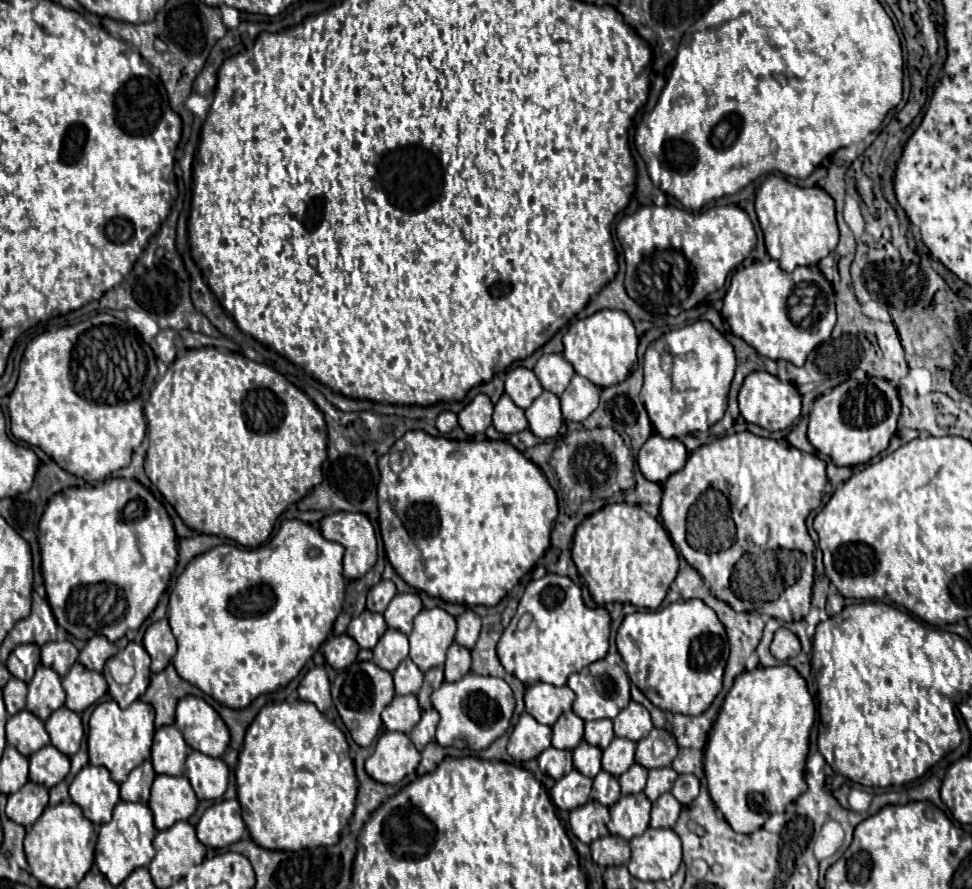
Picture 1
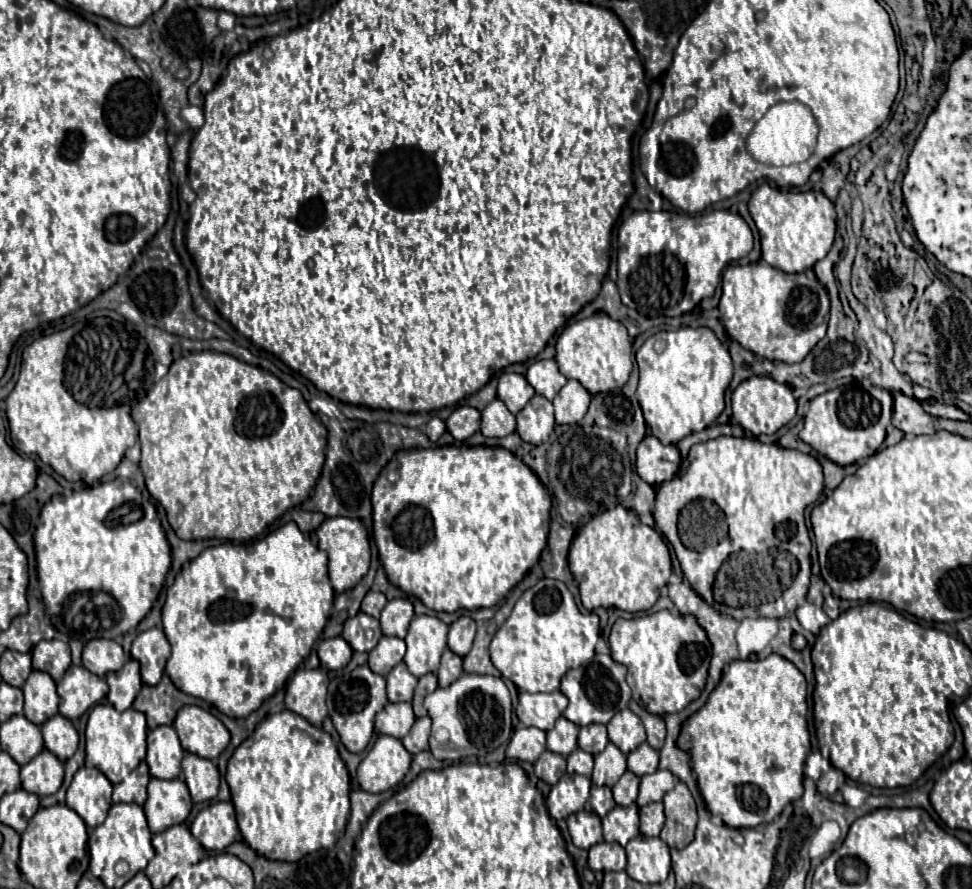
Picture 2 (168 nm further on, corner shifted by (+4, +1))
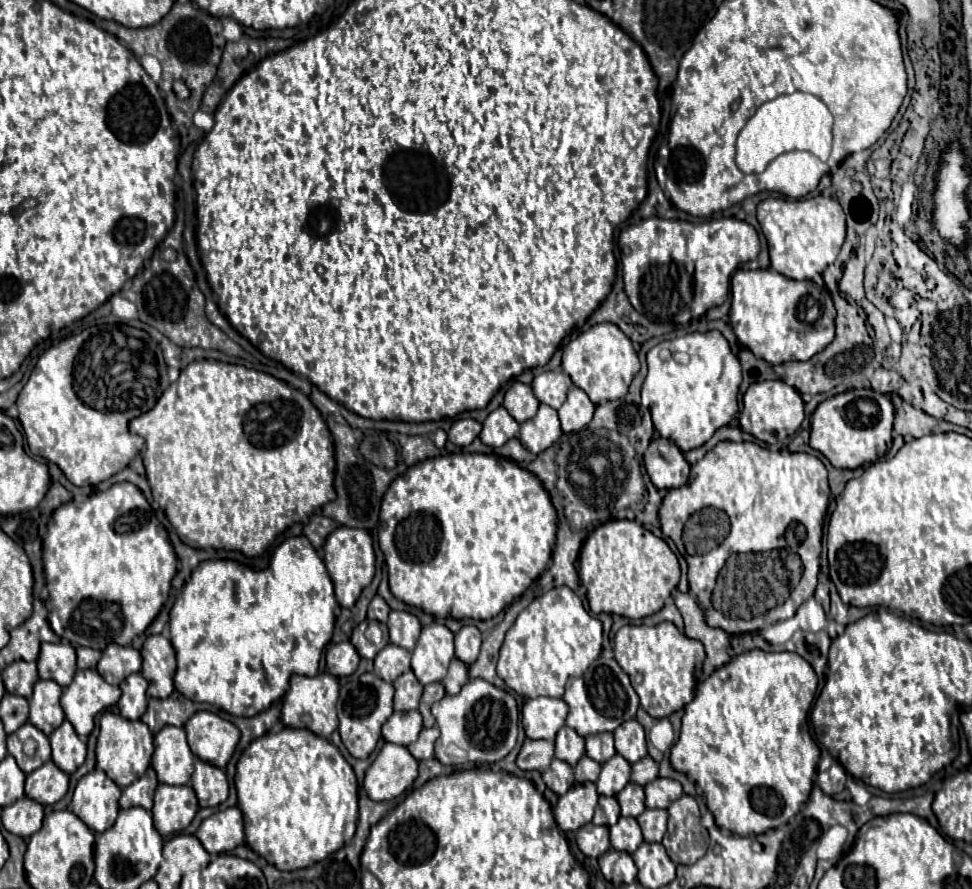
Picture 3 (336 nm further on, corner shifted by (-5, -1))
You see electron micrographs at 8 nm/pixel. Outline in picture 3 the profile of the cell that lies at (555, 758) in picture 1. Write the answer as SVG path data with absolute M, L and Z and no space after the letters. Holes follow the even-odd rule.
M553 760L553 764L543 772L543 782L549 790L553 790L557 796L563 796L573 786L573 768L565 764L563 760Z

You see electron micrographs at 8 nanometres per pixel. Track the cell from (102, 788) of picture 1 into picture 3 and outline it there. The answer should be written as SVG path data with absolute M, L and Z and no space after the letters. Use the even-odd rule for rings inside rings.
M93 770L83 776L73 792L71 812L77 814L93 832L109 830L119 814L121 788L103 772Z

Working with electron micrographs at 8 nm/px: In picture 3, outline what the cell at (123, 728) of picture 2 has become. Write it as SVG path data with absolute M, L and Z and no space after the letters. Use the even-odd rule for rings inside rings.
M103 712L99 722L99 738L96 745L96 768L103 770L119 788L133 784L149 768L153 756L153 734L141 720L125 720L119 714Z

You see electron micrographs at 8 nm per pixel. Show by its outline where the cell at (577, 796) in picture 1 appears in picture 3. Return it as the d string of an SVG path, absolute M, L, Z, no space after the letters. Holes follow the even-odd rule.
M575 784L565 796L559 798L553 814L563 832L575 832L589 824L597 806L599 794L595 784Z

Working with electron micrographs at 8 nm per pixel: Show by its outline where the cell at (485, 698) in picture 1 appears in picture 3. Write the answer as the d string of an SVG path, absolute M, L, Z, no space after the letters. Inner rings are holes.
M469 680L459 694L445 696L437 704L433 704L431 712L441 732L441 736L435 742L435 758L445 766L453 764L453 752L449 752L453 744L467 752L467 760L491 764L503 760L517 742L517 702L509 692L495 688L487 680Z

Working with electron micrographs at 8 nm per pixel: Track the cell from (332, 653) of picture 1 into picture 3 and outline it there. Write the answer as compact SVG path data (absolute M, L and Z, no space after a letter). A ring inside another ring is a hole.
M339 642L327 650L325 660L327 660L329 674L335 678L341 678L341 676L353 674L357 670L361 658L351 642Z

